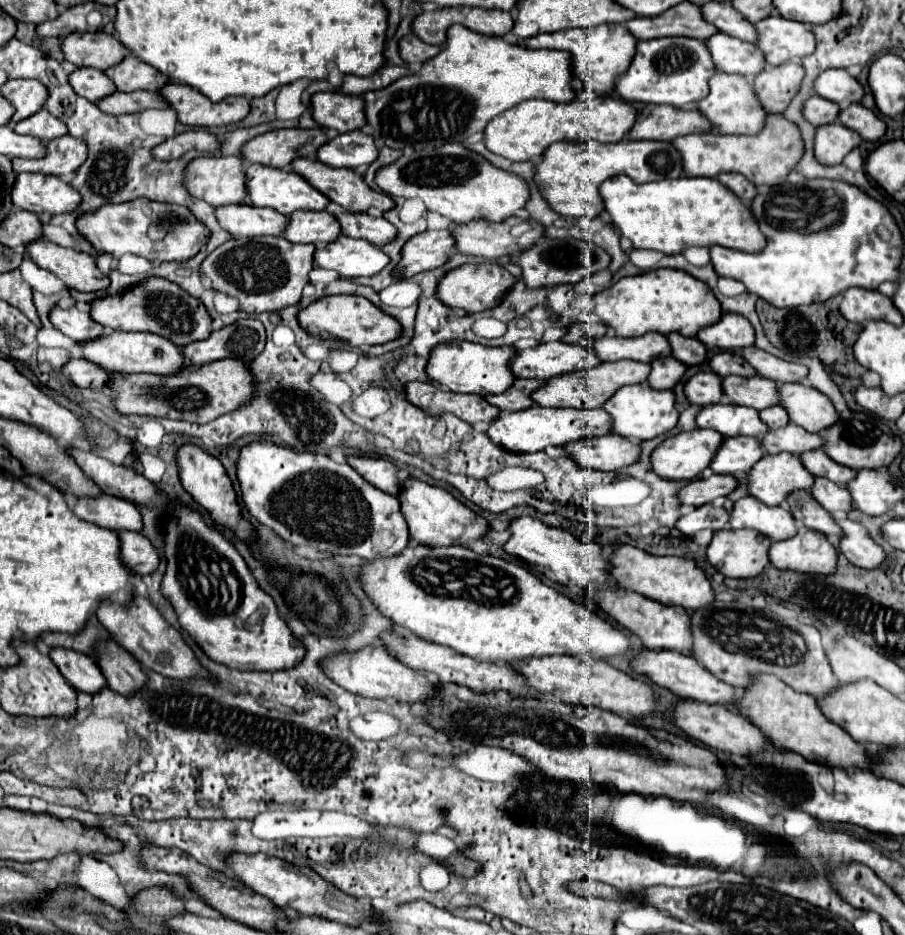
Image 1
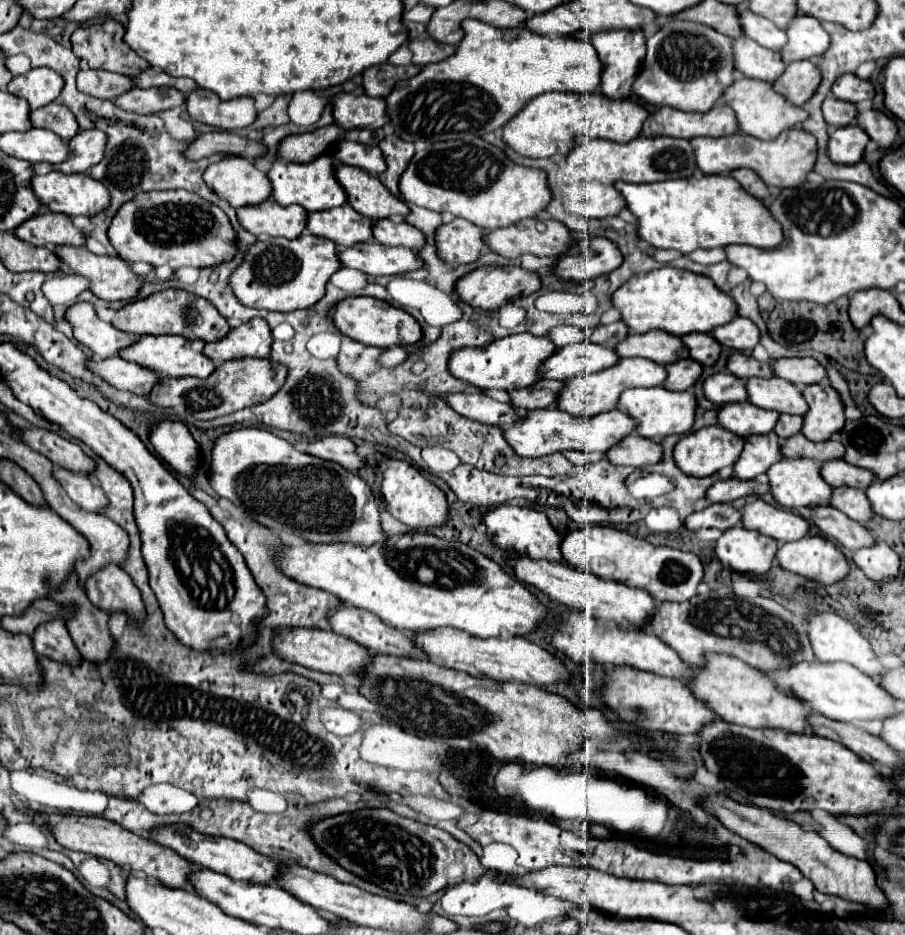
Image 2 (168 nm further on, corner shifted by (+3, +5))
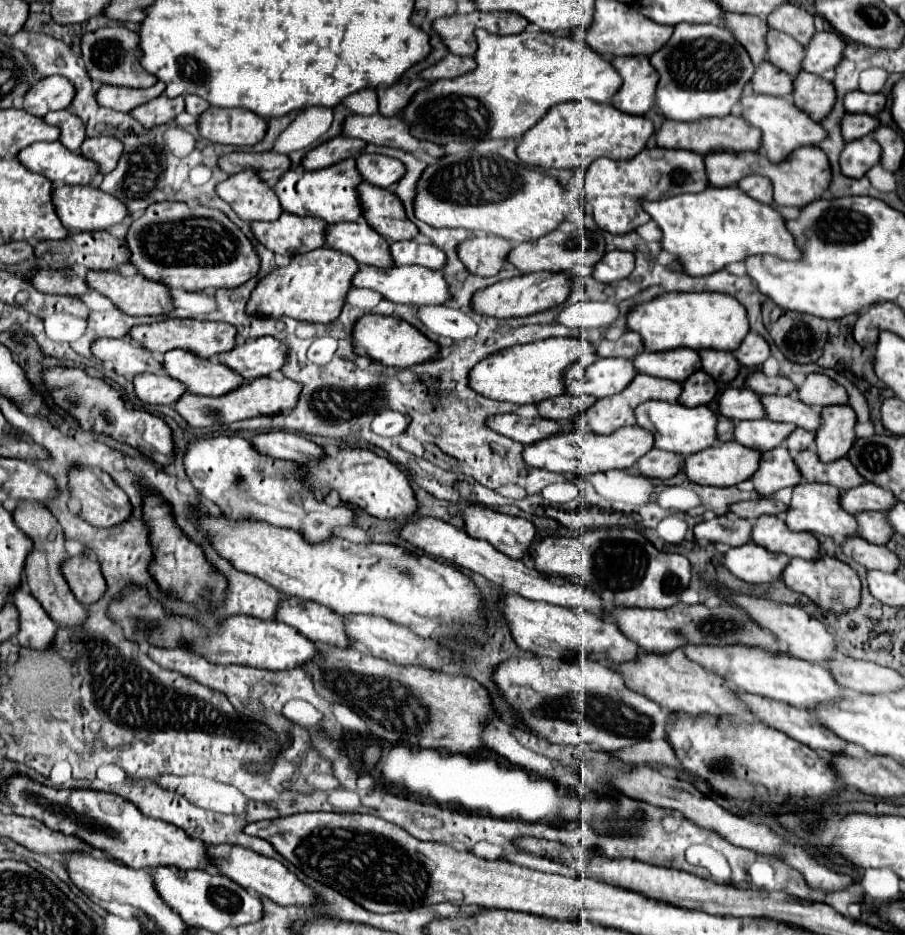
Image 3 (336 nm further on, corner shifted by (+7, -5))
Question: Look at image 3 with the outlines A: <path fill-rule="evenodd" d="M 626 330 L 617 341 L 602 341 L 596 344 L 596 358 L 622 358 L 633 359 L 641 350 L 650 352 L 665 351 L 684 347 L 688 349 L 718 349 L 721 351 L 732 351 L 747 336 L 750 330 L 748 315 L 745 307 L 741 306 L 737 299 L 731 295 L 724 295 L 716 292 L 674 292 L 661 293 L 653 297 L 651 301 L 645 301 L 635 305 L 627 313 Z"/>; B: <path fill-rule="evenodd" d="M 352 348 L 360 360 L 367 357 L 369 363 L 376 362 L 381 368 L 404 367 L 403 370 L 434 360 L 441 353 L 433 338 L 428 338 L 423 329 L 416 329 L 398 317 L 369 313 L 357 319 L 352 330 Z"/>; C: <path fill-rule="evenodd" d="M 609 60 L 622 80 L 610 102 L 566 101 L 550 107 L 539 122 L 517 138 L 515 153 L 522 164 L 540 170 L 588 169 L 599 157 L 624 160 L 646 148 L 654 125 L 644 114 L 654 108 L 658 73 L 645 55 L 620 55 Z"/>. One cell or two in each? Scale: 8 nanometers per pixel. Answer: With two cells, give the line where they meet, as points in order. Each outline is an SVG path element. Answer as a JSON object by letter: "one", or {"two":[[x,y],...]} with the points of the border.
{"A":{"two":[[626,330],[632,330],[640,337],[641,345],[644,349]]},"B":"one","C":{"two":[[610,102],[620,110],[643,116]]}}

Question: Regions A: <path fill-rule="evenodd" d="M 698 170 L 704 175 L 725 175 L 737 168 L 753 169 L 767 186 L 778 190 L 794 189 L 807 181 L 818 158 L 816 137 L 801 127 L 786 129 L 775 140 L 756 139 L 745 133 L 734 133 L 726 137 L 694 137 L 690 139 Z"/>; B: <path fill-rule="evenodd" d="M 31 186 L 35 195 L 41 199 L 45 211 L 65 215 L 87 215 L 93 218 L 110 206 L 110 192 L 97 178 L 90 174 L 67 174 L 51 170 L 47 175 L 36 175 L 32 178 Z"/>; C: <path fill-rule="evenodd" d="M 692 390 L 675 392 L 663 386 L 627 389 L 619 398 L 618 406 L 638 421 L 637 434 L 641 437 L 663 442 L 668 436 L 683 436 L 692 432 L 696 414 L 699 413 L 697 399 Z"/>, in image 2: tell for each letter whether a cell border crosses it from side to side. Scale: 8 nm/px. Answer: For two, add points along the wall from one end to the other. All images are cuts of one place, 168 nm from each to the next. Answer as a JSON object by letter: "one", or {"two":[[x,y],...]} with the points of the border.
{"A":"one","B":"one","C":"one"}

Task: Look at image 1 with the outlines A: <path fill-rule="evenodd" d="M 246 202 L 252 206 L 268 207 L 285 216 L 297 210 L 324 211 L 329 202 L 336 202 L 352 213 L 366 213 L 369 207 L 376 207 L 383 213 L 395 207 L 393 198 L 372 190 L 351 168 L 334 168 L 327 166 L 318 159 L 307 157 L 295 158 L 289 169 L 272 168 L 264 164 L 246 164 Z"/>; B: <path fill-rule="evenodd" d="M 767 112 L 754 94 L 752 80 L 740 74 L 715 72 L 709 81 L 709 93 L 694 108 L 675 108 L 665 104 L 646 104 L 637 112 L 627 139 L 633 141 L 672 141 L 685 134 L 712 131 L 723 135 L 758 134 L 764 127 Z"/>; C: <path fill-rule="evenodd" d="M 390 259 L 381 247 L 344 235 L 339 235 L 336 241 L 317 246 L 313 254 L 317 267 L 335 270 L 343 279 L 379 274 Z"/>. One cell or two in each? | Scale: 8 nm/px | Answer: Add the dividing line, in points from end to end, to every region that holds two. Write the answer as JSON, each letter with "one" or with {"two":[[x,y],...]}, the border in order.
{"A":{"two":[[290,168],[310,185],[330,200]]},"B":{"two":[[694,107],[706,119],[711,130]]},"C":"one"}

